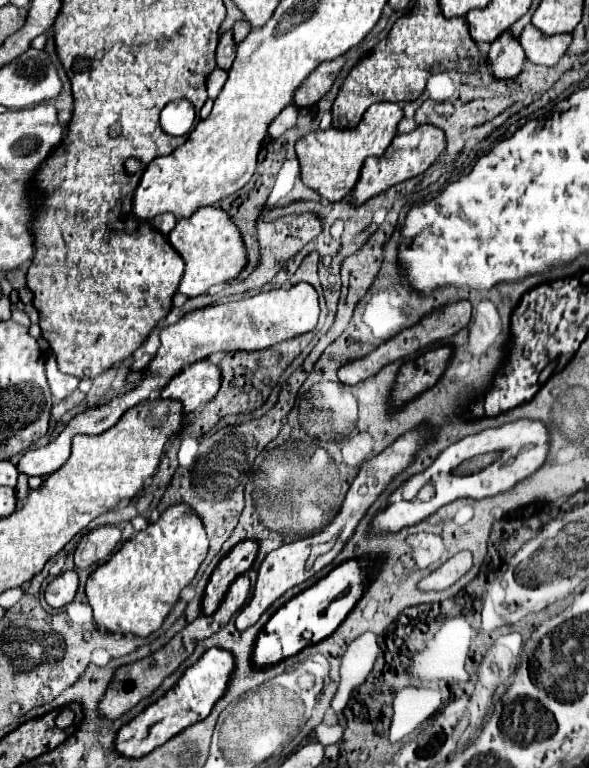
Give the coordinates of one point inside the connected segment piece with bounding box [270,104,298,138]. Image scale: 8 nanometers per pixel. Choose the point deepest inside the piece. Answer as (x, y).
(287, 120)

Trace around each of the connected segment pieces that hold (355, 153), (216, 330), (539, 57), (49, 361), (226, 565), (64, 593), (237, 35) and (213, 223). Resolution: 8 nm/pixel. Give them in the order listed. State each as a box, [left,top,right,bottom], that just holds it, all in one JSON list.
[[296,102,404,202],[18,282,318,476],[518,24,572,66],[46,354,78,402],[204,538,258,614],[46,570,78,608],[232,20,252,44],[168,204,248,298]]

